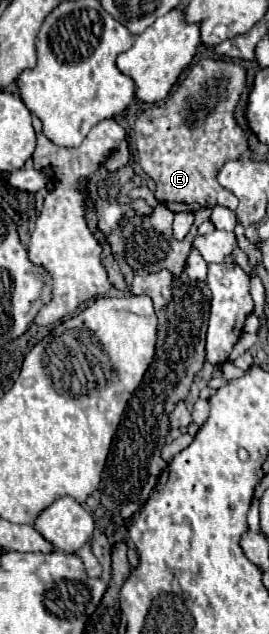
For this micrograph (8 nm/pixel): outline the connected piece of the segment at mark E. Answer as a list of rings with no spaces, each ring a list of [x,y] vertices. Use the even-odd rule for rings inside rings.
[[[209,57],[199,59],[187,71],[187,77],[181,79],[177,89],[165,101],[151,105],[137,115],[133,131],[139,151],[139,163],[143,171],[157,183],[157,191],[155,191],[157,201],[167,209],[171,209],[173,213],[177,211],[195,213],[203,207],[215,207],[215,205],[235,209],[239,205],[239,199],[229,189],[219,185],[217,173],[227,161],[239,159],[249,149],[247,133],[235,121],[235,109],[239,105],[245,87],[247,87],[247,71],[239,63],[231,59],[209,59]]]

